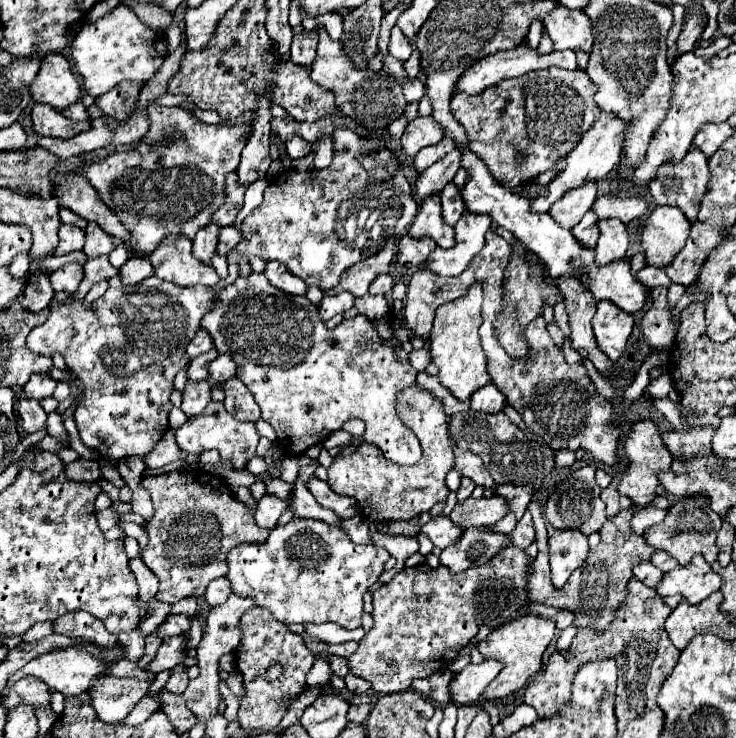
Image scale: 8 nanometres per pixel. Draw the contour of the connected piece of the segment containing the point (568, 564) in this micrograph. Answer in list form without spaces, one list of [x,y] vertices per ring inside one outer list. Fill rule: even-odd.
[[[549,527],[549,563],[553,585],[563,587],[569,575],[583,565],[587,553],[587,537],[581,531],[559,531]]]

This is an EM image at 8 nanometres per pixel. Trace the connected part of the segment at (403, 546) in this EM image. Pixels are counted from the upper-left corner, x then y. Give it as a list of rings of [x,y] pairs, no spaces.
[[[375,522],[369,523],[369,533],[373,544],[386,549],[391,553],[391,556],[399,558],[396,566],[391,570],[385,570],[378,579],[380,582],[387,583],[404,568],[407,558],[418,552],[419,543],[416,538],[402,537],[403,535],[395,537],[381,533],[376,526],[377,523]]]

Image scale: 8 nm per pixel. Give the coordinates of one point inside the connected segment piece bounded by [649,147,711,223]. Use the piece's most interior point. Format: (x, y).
(682, 184)

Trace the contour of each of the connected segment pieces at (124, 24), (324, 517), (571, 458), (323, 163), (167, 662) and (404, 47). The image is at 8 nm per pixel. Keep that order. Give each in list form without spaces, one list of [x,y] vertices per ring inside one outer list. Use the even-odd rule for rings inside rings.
[[[125,7],[111,9],[109,13],[105,13],[95,23],[85,23],[81,27],[81,31],[77,33],[73,45],[71,45],[71,57],[73,57],[73,63],[75,63],[75,71],[81,75],[83,89],[91,97],[103,95],[105,91],[109,91],[111,87],[117,87],[125,79],[129,79],[129,81],[141,81],[141,83],[151,81],[153,75],[161,69],[167,53],[169,53],[167,51],[167,37],[163,33],[159,33],[157,29],[145,25],[139,17],[135,17],[135,13],[131,9],[125,9]]]
[[[297,477],[295,481],[295,489],[293,489],[293,497],[289,499],[289,507],[295,511],[295,517],[311,517],[311,519],[325,521],[329,525],[339,525],[341,523],[337,513],[321,507],[315,501],[315,497],[307,491],[307,487],[300,477]]]
[[[559,449],[557,451],[557,465],[553,469],[553,473],[559,473],[559,469],[565,469],[565,467],[571,467],[575,463],[576,457],[573,451],[563,451]]]
[[[321,137],[317,141],[317,151],[315,151],[315,159],[313,159],[313,167],[315,169],[323,169],[329,167],[333,159],[333,143],[327,137]]]
[[[171,637],[163,641],[163,645],[157,651],[157,657],[149,663],[149,671],[161,673],[161,671],[171,671],[173,667],[179,665],[179,659],[185,659],[183,655],[183,639],[181,637]]]
[[[393,27],[391,31],[391,43],[389,43],[389,53],[399,59],[399,61],[407,61],[411,55],[413,47],[409,43],[409,39],[399,31],[399,27]]]

